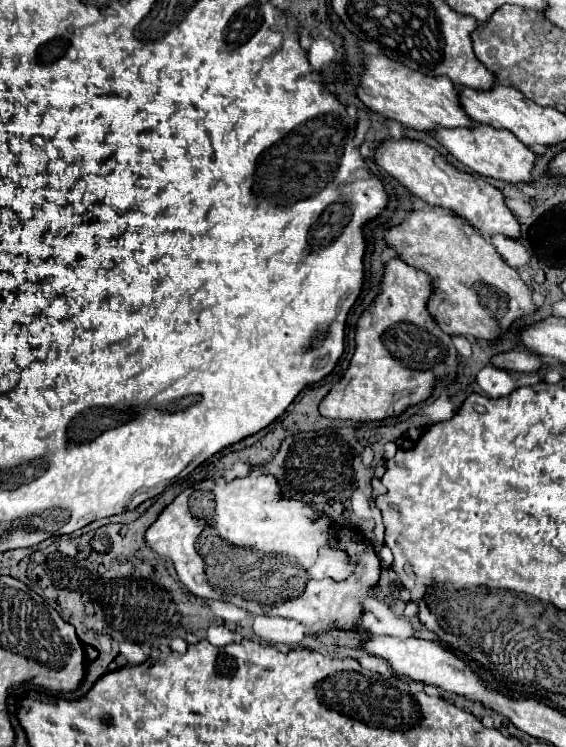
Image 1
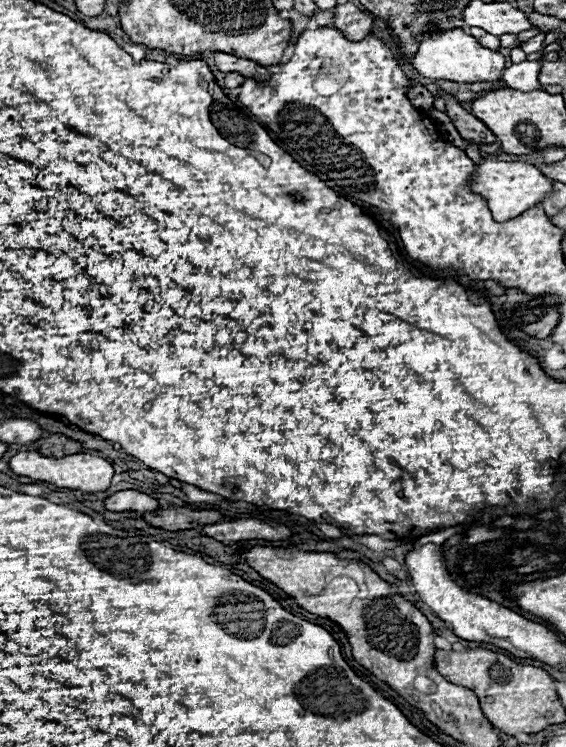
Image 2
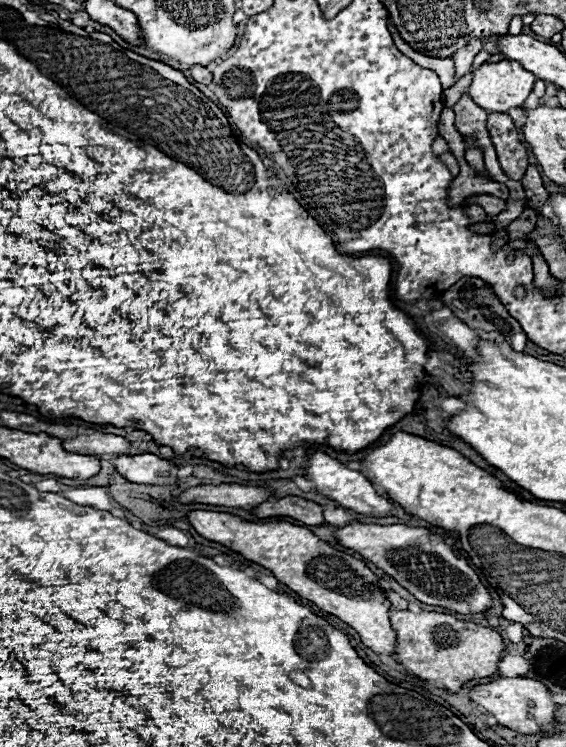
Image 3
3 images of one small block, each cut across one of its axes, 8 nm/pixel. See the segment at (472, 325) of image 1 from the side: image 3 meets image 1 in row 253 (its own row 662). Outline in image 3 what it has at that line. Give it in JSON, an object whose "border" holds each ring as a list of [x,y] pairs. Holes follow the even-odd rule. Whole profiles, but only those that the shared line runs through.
{"border":[[[396,610],[392,612],[390,622],[396,632],[396,662],[424,680],[442,682],[450,692],[458,692],[468,680],[490,678],[498,674],[496,666],[502,656],[504,642],[496,630],[478,626],[474,622],[456,620],[450,614],[424,610]]]}

